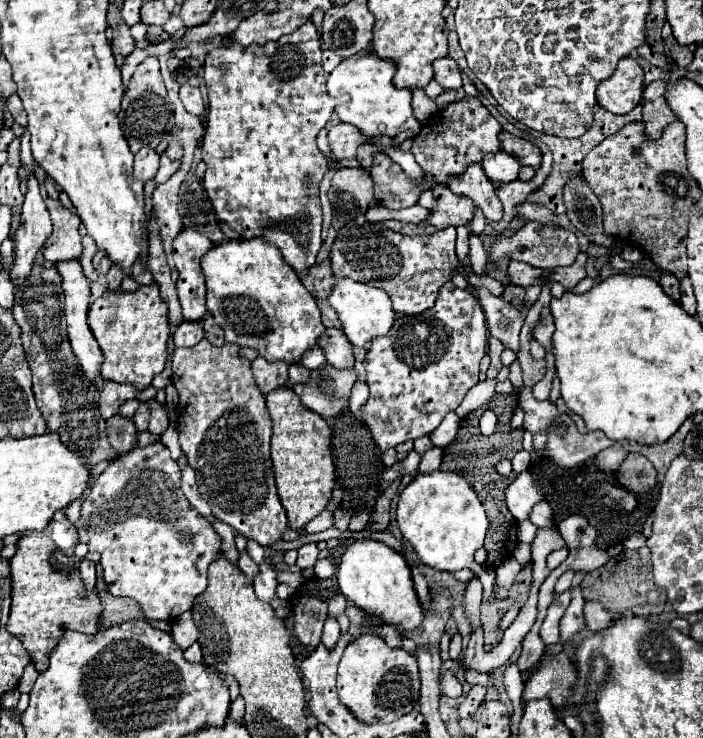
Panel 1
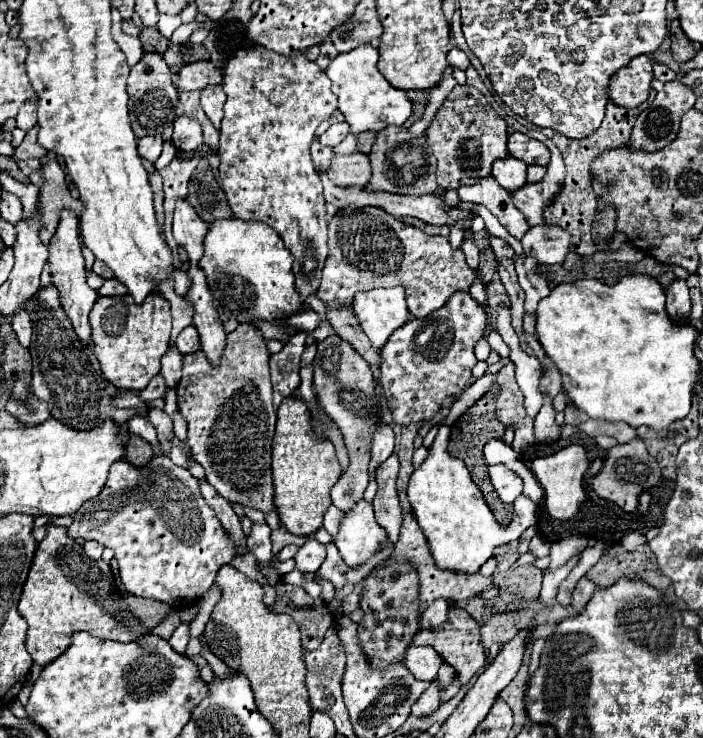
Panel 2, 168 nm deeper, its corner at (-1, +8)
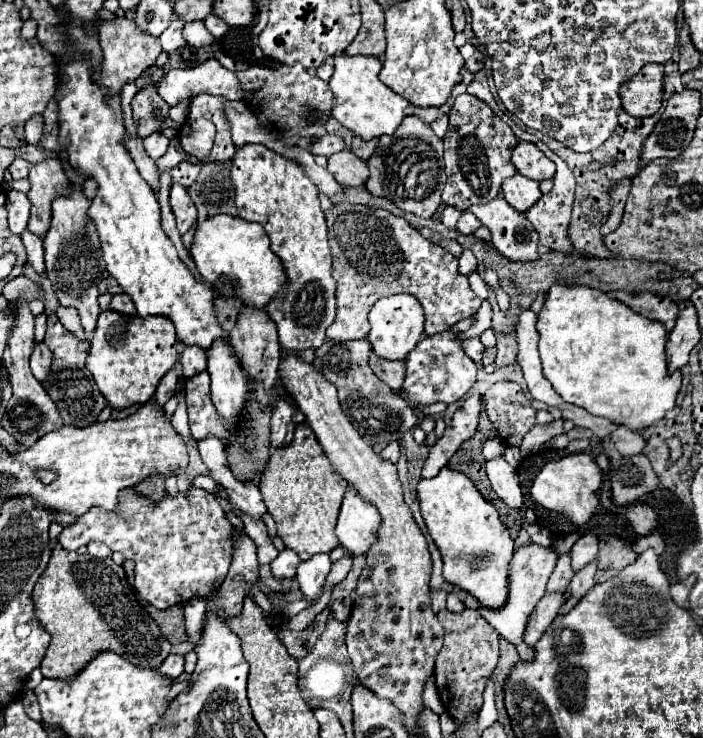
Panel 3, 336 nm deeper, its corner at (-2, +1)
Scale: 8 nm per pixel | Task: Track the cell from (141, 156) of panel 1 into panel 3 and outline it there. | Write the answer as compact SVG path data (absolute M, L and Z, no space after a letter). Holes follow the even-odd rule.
M154 132L154 134L150 134L148 138L144 138L144 146L146 146L148 156L150 156L152 160L162 158L162 156L166 154L166 150L168 150L168 142L170 142L170 140L168 140L164 134L160 134L160 132Z

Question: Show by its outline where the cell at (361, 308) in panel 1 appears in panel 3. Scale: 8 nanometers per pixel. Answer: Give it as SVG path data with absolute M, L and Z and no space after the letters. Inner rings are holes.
M412 294L380 298L380 302L372 306L368 320L372 326L368 342L372 342L374 354L386 360L406 360L408 352L414 350L416 344L424 338L424 310Z

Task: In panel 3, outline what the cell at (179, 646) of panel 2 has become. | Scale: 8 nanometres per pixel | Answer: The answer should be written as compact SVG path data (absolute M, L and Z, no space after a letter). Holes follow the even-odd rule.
M170 654L164 664L158 668L158 672L170 680L176 680L184 672L184 656L174 656Z

